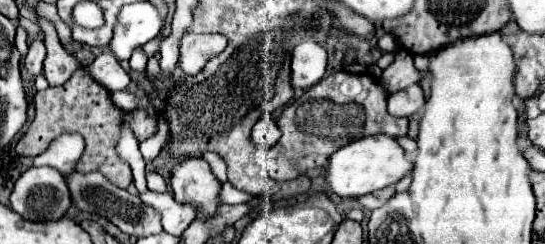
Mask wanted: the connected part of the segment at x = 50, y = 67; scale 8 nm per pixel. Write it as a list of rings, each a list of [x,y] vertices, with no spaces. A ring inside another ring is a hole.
[[[39,17],[37,25],[41,27],[41,31],[45,35],[45,47],[47,47],[47,55],[43,61],[45,79],[49,81],[51,87],[63,85],[73,75],[73,71],[79,69],[81,63],[61,47],[57,31],[51,21],[47,21],[45,17]]]

